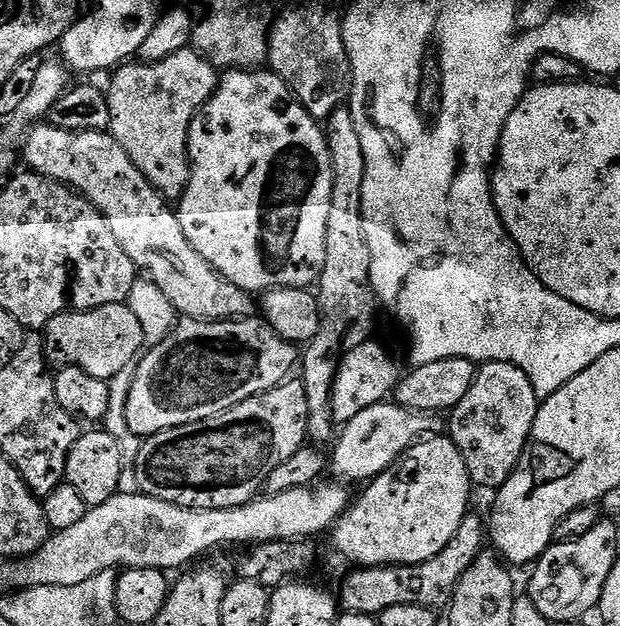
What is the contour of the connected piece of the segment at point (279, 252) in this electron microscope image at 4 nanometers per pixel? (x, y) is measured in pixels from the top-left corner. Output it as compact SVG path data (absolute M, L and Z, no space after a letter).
M228 70L219 77L216 92L205 104L196 121L190 126L188 135L189 170L186 177L188 185L184 188L184 197L178 204L178 215L182 234L234 286L244 289L249 294L265 294L271 288L307 288L319 281L324 275L326 266L326 224L330 222L330 194L332 193L332 163L328 149L328 137L325 129L298 102L290 86L281 76L271 70Z

